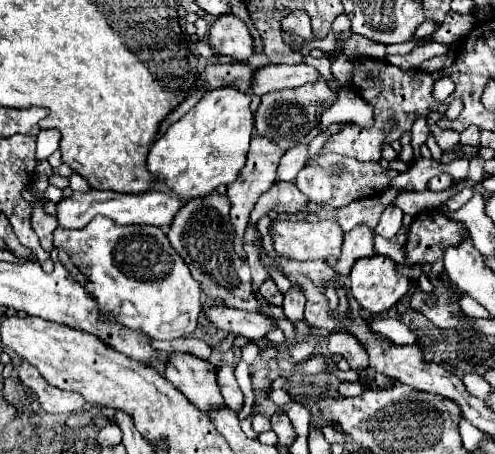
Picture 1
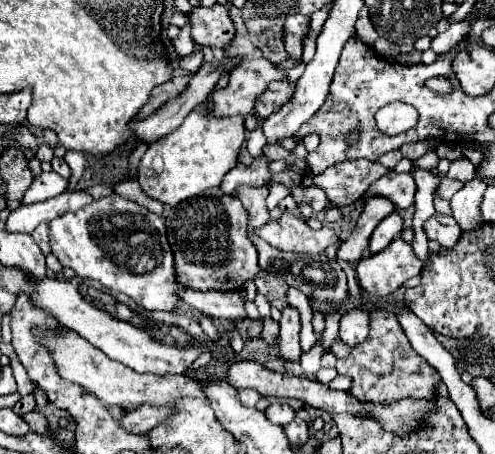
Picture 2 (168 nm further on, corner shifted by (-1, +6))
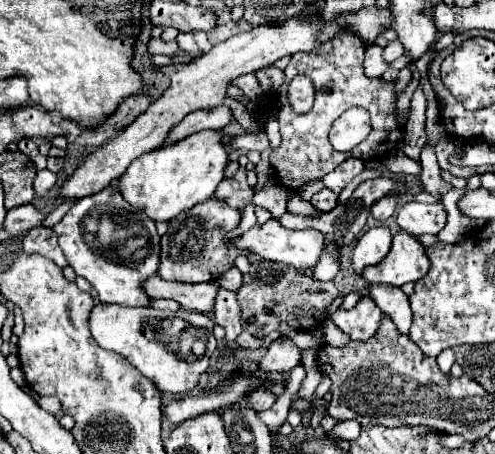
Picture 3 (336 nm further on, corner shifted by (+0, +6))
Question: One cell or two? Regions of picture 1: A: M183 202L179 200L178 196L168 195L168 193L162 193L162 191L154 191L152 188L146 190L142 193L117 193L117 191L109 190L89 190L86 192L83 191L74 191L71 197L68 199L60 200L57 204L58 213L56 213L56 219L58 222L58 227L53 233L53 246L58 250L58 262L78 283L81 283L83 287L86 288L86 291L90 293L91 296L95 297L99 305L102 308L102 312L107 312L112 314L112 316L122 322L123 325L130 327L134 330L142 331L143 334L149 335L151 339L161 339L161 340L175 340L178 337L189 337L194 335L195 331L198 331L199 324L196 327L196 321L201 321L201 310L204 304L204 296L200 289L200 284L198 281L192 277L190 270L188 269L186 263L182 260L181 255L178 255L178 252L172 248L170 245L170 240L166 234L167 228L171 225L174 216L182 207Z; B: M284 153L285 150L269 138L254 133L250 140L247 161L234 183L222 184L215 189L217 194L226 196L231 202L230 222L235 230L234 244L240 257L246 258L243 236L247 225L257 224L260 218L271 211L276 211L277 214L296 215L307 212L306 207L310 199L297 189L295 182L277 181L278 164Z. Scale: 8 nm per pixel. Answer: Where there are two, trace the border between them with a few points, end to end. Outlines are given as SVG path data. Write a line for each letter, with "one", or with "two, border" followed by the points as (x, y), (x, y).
A: two, border (58, 226), (80, 228), (94, 216), (103, 215), (119, 224), (152, 224), (165, 231)
B: two, border (277, 181), (257, 199), (250, 211), (249, 223)

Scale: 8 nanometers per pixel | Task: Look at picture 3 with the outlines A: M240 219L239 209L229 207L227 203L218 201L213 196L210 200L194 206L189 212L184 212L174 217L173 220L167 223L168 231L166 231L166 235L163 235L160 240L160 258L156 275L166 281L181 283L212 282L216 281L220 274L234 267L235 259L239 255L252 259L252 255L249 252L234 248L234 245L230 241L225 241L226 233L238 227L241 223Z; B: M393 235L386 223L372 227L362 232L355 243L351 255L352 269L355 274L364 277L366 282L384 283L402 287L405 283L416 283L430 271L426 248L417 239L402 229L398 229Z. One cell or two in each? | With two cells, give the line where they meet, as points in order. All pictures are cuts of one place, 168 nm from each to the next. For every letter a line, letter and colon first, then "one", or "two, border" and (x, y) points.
A: one
B: two, border (393, 235), (390, 248), (385, 257), (380, 262), (367, 266), (362, 272), (363, 276)

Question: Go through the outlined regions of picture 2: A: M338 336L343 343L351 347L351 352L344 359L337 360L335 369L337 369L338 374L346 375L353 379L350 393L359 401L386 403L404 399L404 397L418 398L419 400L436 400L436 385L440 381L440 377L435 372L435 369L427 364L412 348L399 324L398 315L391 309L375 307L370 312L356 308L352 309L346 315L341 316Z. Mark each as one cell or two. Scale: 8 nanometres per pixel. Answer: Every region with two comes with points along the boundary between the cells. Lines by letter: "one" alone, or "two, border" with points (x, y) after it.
A: two, border (370, 312), (366, 337), (359, 344), (351, 348)

